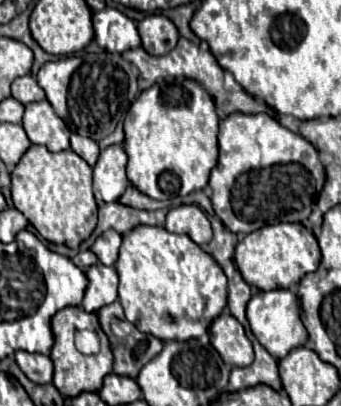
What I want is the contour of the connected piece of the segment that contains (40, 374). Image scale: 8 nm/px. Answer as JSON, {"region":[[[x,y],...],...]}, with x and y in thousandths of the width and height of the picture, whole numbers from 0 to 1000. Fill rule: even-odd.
{"region":[[[47,867],[47,894],[94,941],[106,946],[152,941],[152,887],[138,874]]]}

